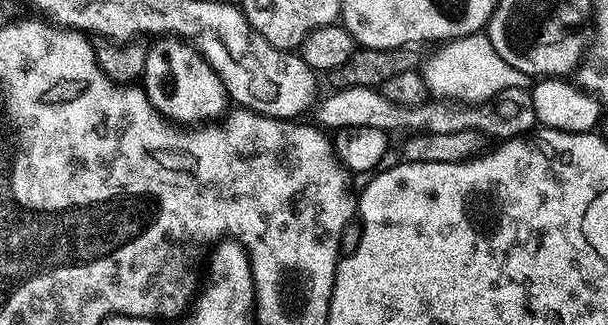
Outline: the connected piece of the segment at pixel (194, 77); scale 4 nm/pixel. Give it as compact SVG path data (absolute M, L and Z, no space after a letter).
M161 37L154 43L157 44L149 47L149 56L145 62L143 90L157 112L183 125L193 125L220 116L226 110L225 87L196 46L189 44L188 47L185 41L177 37Z

